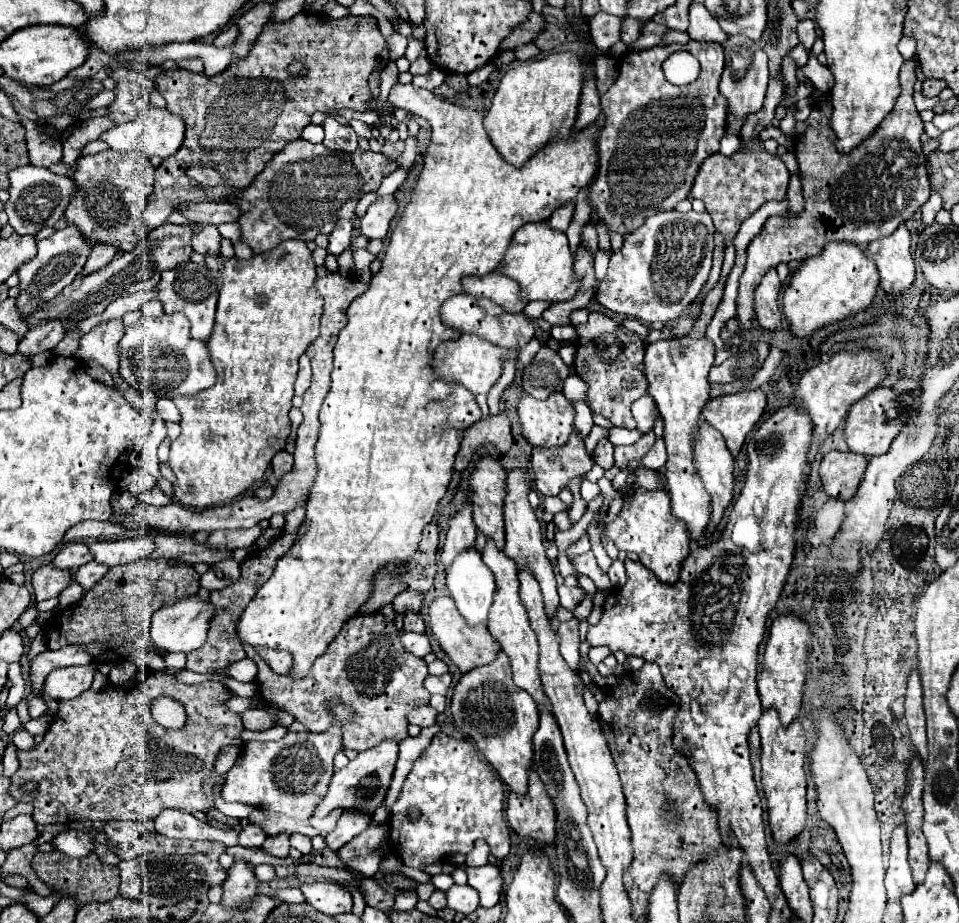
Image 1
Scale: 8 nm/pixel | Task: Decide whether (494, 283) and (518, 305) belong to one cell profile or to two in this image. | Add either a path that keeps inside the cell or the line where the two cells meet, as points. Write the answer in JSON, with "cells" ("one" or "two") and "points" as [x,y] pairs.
{"cells":"one","points":[[507,294]]}

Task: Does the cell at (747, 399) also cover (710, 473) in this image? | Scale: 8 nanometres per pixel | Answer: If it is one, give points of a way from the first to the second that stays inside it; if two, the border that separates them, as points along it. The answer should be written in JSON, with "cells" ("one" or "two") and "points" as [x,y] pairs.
{"cells":"two","points":[[702,420],[709,423],[712,428],[715,428],[722,434],[728,450],[737,461]]}

